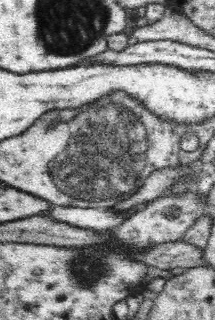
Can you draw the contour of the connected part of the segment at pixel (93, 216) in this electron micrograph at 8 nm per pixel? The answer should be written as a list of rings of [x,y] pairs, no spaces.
[[[51,204],[49,216],[82,229],[112,231],[124,221],[124,214],[114,214],[110,208],[78,208]]]

